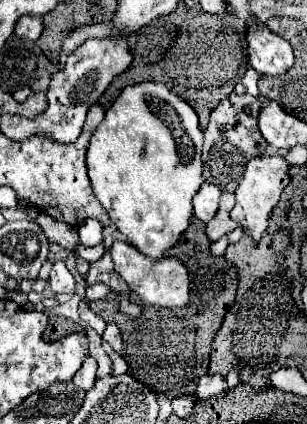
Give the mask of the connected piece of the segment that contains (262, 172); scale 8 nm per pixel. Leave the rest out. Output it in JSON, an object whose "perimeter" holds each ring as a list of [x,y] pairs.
{"perimeter":[[[258,156],[258,158],[252,158],[246,164],[244,180],[236,188],[236,204],[230,212],[230,218],[234,222],[238,222],[240,230],[244,234],[248,234],[254,244],[260,240],[262,232],[266,230],[268,216],[270,216],[272,208],[278,204],[280,192],[284,190],[286,184],[288,184],[288,164],[286,164],[284,158],[280,158],[280,156]]]}

